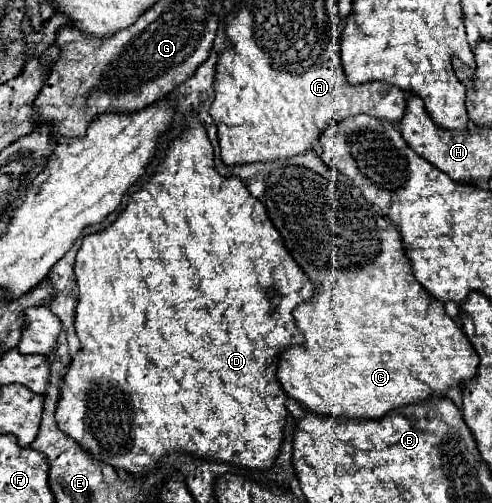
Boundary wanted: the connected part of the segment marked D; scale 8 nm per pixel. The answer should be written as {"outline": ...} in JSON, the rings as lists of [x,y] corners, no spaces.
{"outline":[[[196,117],[184,119],[184,131],[180,137],[170,141],[168,151],[158,165],[158,171],[146,181],[128,201],[126,209],[116,217],[112,225],[106,229],[86,235],[84,243],[76,255],[76,317],[74,327],[80,339],[80,349],[72,357],[68,371],[62,379],[62,391],[56,407],[58,427],[76,439],[82,447],[86,447],[100,461],[110,463],[114,469],[122,469],[126,473],[146,473],[140,463],[160,463],[160,459],[170,451],[192,453],[200,459],[208,461],[226,461],[232,465],[248,467],[248,469],[268,469],[274,465],[280,443],[284,439],[282,427],[286,423],[286,393],[282,391],[276,379],[276,357],[282,349],[290,345],[302,345],[304,337],[298,331],[292,311],[296,305],[304,303],[314,295],[314,283],[306,277],[306,273],[298,267],[292,255],[286,251],[284,241],[272,221],[266,215],[266,209],[260,199],[254,199],[242,179],[230,175],[224,177],[214,169],[212,161],[212,145],[206,137],[202,123]]]}

